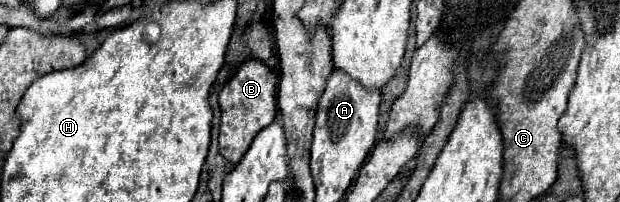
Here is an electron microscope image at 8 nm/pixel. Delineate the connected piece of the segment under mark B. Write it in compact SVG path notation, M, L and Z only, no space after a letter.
M251 58L241 64L235 76L223 86L219 92L219 106L221 106L221 128L219 128L219 152L229 162L237 164L247 148L251 146L257 132L269 126L277 116L277 74L265 66L261 60Z

